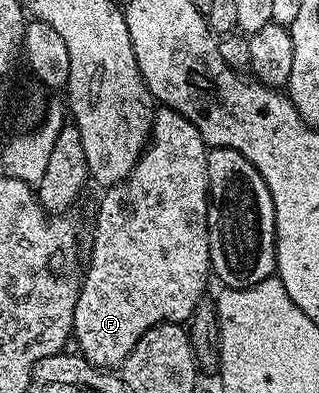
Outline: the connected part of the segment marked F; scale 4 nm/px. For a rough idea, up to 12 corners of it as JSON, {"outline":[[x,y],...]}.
{"outline":[[156,109],[106,187],[73,335],[120,369],[211,281],[209,157]]}

